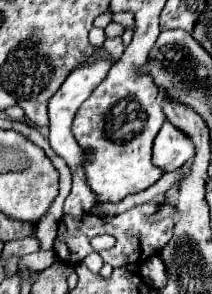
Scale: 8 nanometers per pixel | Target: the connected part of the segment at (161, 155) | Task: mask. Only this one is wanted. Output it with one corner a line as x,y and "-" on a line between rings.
164,123
154,139
154,157
152,161
162,167
164,171
174,171
182,165
186,165
194,157
194,143
192,139
176,129
172,123

